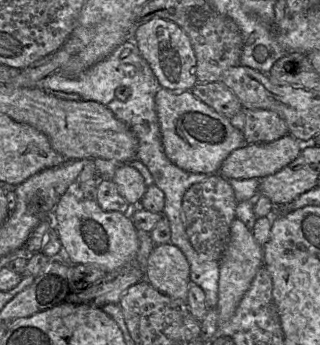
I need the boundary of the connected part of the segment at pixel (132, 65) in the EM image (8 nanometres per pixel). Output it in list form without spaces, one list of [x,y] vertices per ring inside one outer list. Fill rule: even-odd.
[[[134,39],[122,43],[108,57],[87,68],[82,73],[78,75],[65,75],[61,71],[56,71],[40,80],[37,83],[36,88],[51,89],[67,93],[77,93],[83,96],[84,100],[93,100],[103,105],[107,105],[116,118],[124,122],[130,128],[138,140],[136,159],[141,161],[148,168],[153,177],[154,184],[164,192],[165,205],[162,213],[167,216],[170,222],[170,243],[177,246],[185,254],[190,266],[190,282],[193,282],[202,288],[206,296],[208,309],[216,308],[218,301],[220,264],[215,260],[205,260],[199,255],[199,253],[191,245],[181,219],[182,200],[184,194],[192,185],[206,181],[210,174],[185,171],[173,164],[166,156],[162,144],[160,124],[155,106],[155,95],[161,88],[161,85],[148,62],[142,57]],[[120,86],[128,87],[130,89],[130,96],[124,101],[117,99],[115,96],[115,91]]]

